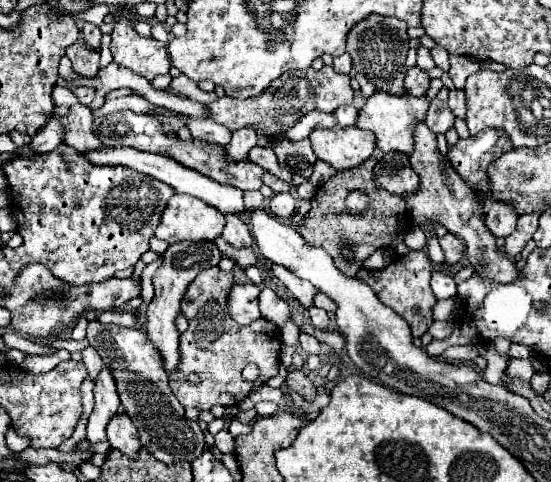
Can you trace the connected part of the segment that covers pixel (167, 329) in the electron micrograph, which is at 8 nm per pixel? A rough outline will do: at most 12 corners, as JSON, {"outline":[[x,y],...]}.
{"outline":[[173,243],[153,275],[145,333],[167,375],[179,365],[181,299],[217,265],[215,243]]}

